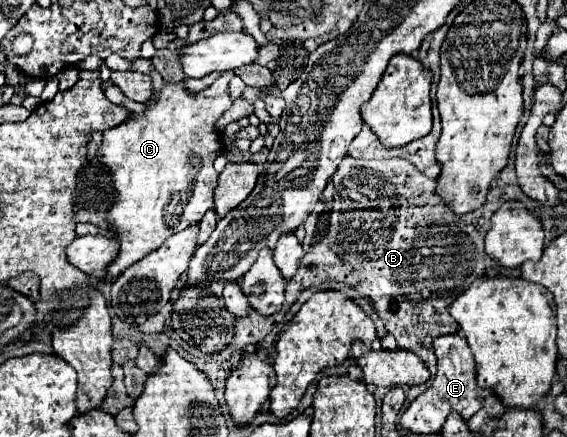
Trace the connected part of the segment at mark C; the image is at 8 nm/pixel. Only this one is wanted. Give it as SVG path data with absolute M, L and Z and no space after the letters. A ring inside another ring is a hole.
M224 71L208 89L194 93L188 91L184 81L164 81L160 91L154 91L152 97L146 101L144 113L132 113L124 123L108 129L104 133L102 147L98 151L98 159L110 167L112 183L118 191L116 203L108 211L110 229L120 239L120 253L110 263L106 279L116 279L124 269L132 263L140 261L154 249L158 249L166 237L186 229L194 221L200 221L204 213L214 205L214 189L218 183L218 173L214 171L212 163L222 153L222 143L218 131L214 129L216 119L232 105L228 93L228 81L232 79L234 71Z

